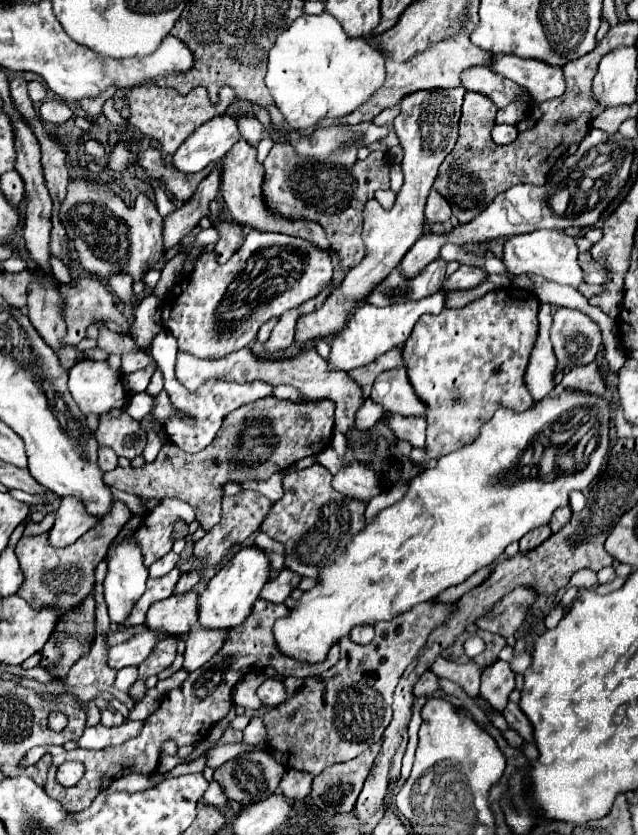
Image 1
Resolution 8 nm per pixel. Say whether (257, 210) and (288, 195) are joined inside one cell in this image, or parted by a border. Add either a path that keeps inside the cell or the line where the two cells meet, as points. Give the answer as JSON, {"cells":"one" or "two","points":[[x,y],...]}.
{"cells":"two","points":[[263,164],[265,168],[263,191],[265,192],[265,199],[270,210],[275,211],[275,213],[281,213],[286,218],[318,222]]}

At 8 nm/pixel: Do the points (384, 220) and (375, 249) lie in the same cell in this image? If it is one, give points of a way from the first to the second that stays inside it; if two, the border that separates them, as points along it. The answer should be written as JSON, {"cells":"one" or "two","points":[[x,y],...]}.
{"cells":"one","points":[[377,235]]}

